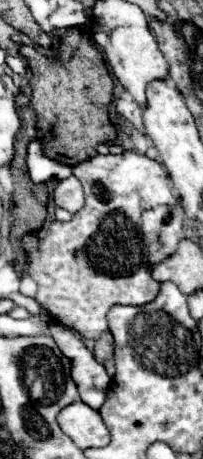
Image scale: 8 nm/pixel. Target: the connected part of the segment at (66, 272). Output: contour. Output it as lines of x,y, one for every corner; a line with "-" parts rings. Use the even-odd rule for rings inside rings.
125,150
119,156
97,154
95,158
73,166
73,176
77,176
85,188
85,206
69,222
53,222
43,236
33,232
25,234
23,250
29,258
27,274
39,286
35,296
37,304
43,306
59,324
77,330
85,338
97,340
101,332
109,330
107,312
111,306
141,306
157,296
159,282
151,278
151,268
175,252
183,238
185,212
181,200
169,186
169,176
163,164
131,150

